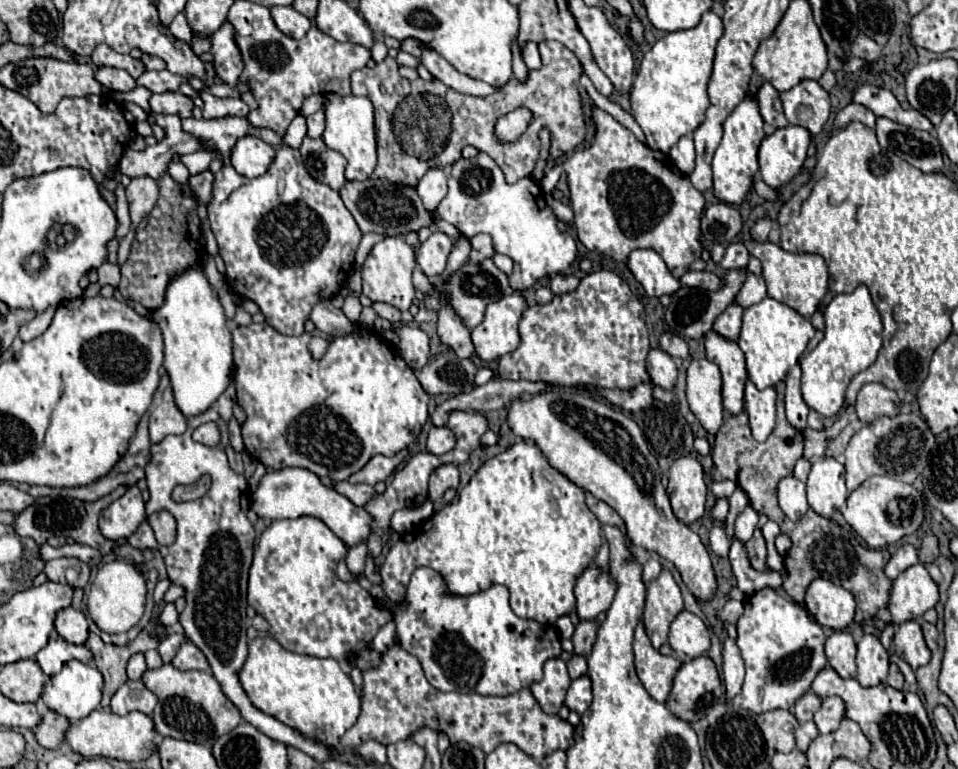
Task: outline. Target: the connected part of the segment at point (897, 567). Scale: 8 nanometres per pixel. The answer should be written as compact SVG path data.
M904 544L898 548L898 552L888 560L886 568L884 568L884 574L890 578L890 580L896 580L900 572L904 572L906 568L914 566L918 562L918 552L914 546L910 544Z

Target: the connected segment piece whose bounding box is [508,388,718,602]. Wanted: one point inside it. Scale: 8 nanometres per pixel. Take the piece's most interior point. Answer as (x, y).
(600, 449)

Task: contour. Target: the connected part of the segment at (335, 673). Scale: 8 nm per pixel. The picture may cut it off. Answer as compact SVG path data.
M258 636L248 642L248 658L240 670L240 684L244 692L248 694L250 702L262 710L264 714L280 720L282 724L294 728L298 734L306 738L318 738L318 726L328 724L330 732L320 734L324 738L340 738L360 716L360 696L356 694L356 688L346 672L342 672L340 664L334 658L314 658L314 656L304 656L296 652L284 650L272 636Z

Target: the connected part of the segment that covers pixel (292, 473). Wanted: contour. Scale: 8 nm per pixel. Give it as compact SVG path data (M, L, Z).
M280 468L274 472L266 472L258 484L258 490L250 496L250 508L260 518L270 520L314 516L322 520L340 540L344 540L346 546L354 546L370 534L370 516L366 514L366 510L354 506L332 486L324 486L322 480L306 468Z

